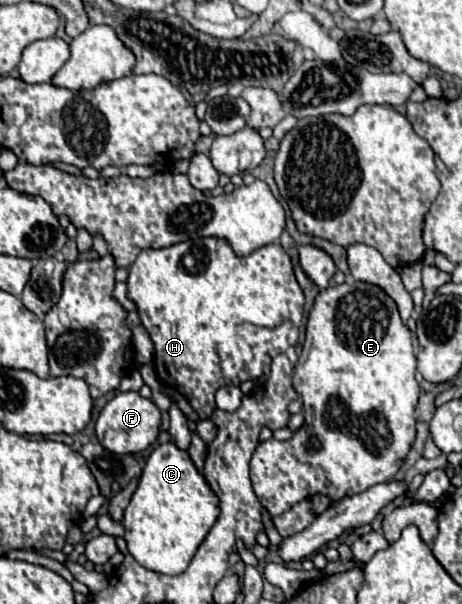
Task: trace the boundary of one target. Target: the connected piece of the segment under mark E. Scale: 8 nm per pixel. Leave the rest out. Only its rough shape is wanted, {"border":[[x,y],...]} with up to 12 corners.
{"border":[[318,293],[294,367],[304,425],[260,443],[272,517],[390,481],[416,439],[396,303]]}

